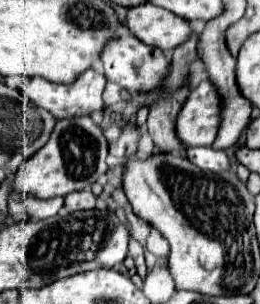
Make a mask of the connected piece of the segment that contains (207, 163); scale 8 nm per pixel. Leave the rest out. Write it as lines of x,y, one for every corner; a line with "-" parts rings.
190,147
188,149
188,159
200,167
202,171
212,171
212,173
222,173
230,171
230,161
224,151
216,151
212,147

